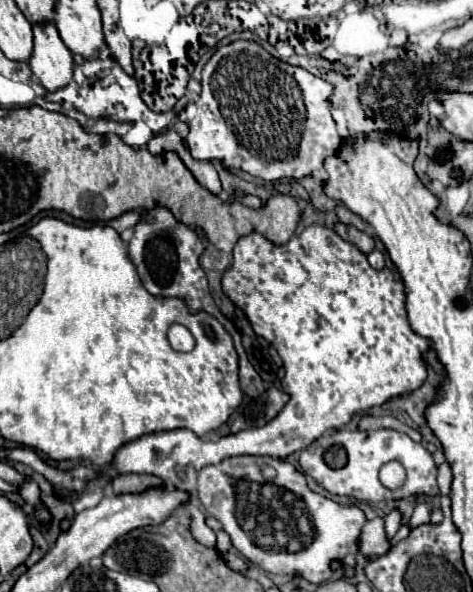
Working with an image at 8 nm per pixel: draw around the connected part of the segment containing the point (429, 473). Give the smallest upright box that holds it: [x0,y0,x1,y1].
[300,430,438,502]

